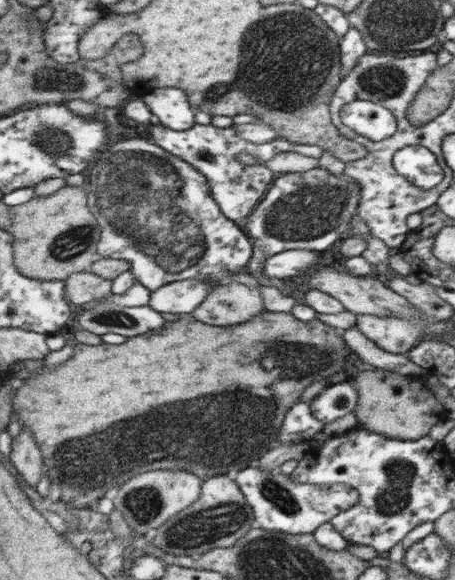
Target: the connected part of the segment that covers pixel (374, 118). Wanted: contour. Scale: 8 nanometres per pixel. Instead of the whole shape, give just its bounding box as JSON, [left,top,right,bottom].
[340,100,397,142]

